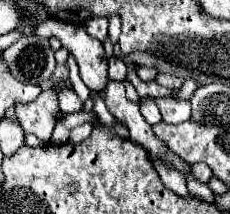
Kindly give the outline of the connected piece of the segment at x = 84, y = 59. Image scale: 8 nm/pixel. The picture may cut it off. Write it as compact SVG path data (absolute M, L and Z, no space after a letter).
M46 19L36 25L34 35L40 39L60 39L60 43L74 55L80 77L90 91L104 91L108 83L108 61L100 41L92 39L84 25L66 23L60 19Z

